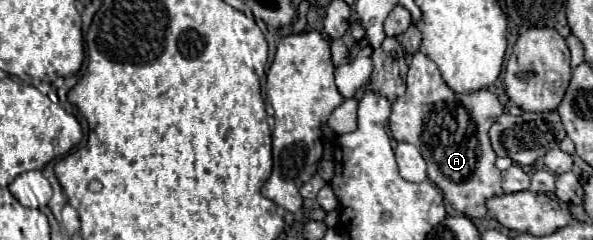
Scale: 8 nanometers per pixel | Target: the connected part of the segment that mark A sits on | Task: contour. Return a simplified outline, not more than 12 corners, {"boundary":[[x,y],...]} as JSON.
{"boundary":[[417,52],[389,128],[469,218],[501,196],[489,90],[453,92]]}

